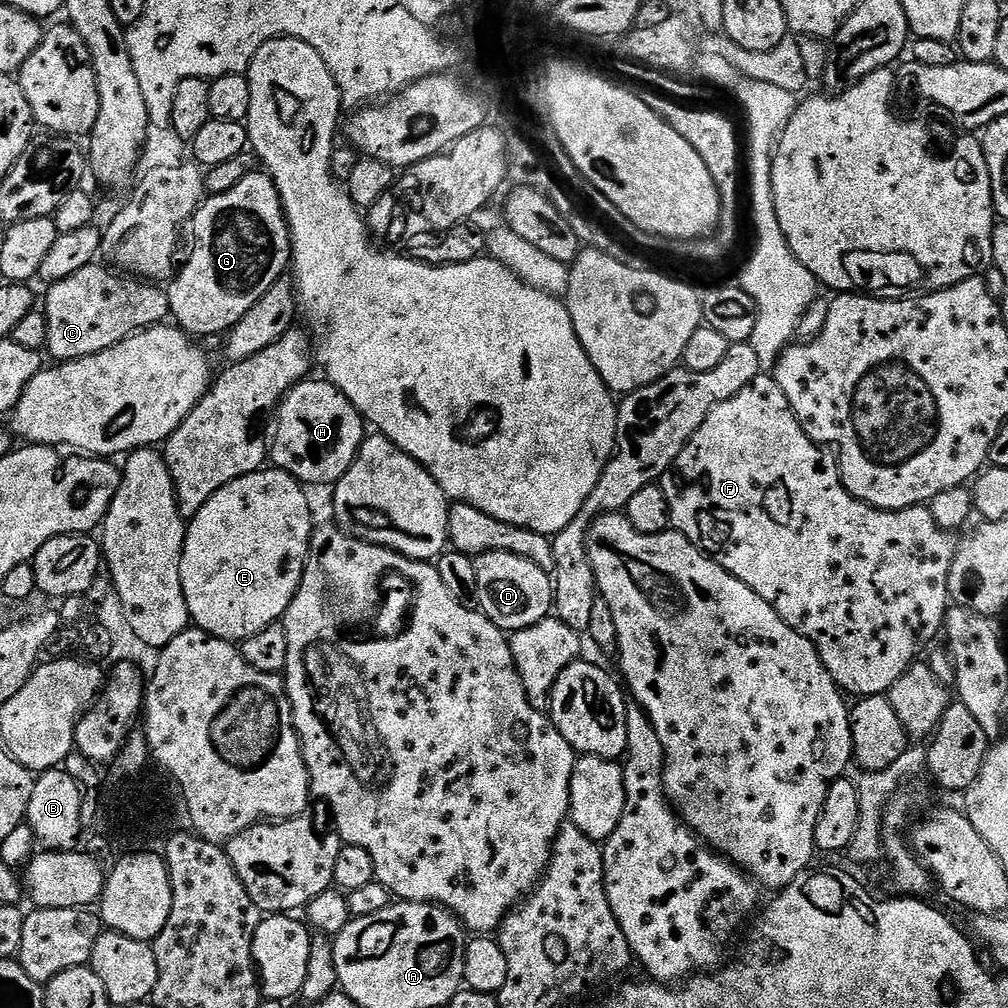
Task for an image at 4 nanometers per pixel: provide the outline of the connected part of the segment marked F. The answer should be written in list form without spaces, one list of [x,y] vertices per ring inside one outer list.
[[[761,374],[750,382],[734,398],[714,406],[710,414],[698,426],[698,430],[690,438],[690,442],[678,454],[678,458],[668,467],[662,477],[662,487],[668,503],[668,519],[675,531],[683,534],[688,541],[699,548],[705,556],[709,556],[718,566],[722,566],[734,578],[746,582],[754,594],[766,598],[770,606],[780,617],[798,634],[802,634],[818,650],[826,670],[834,678],[836,687],[843,690],[849,697],[863,698],[865,696],[883,696],[890,692],[891,687],[904,674],[909,667],[917,663],[920,647],[928,644],[937,635],[941,635],[944,627],[944,618],[948,615],[950,597],[948,595],[948,571],[954,562],[954,554],[958,547],[958,540],[945,528],[940,528],[938,522],[934,522],[934,514],[926,506],[903,508],[897,512],[891,512],[885,508],[875,508],[864,504],[858,498],[854,498],[844,488],[840,480],[840,466],[835,455],[827,456],[825,449],[816,444],[802,430],[800,423],[796,421],[794,410],[782,394],[782,386],[771,375]]]

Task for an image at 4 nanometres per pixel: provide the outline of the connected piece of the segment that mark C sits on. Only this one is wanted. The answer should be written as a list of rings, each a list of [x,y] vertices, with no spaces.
[[[96,262],[90,263],[78,270],[78,274],[70,274],[70,278],[62,278],[47,285],[48,297],[44,300],[42,311],[46,318],[46,352],[53,356],[53,361],[77,360],[90,354],[98,354],[102,350],[110,350],[141,328],[152,328],[169,319],[168,294],[163,287],[129,278],[108,266],[99,268],[98,265]]]

